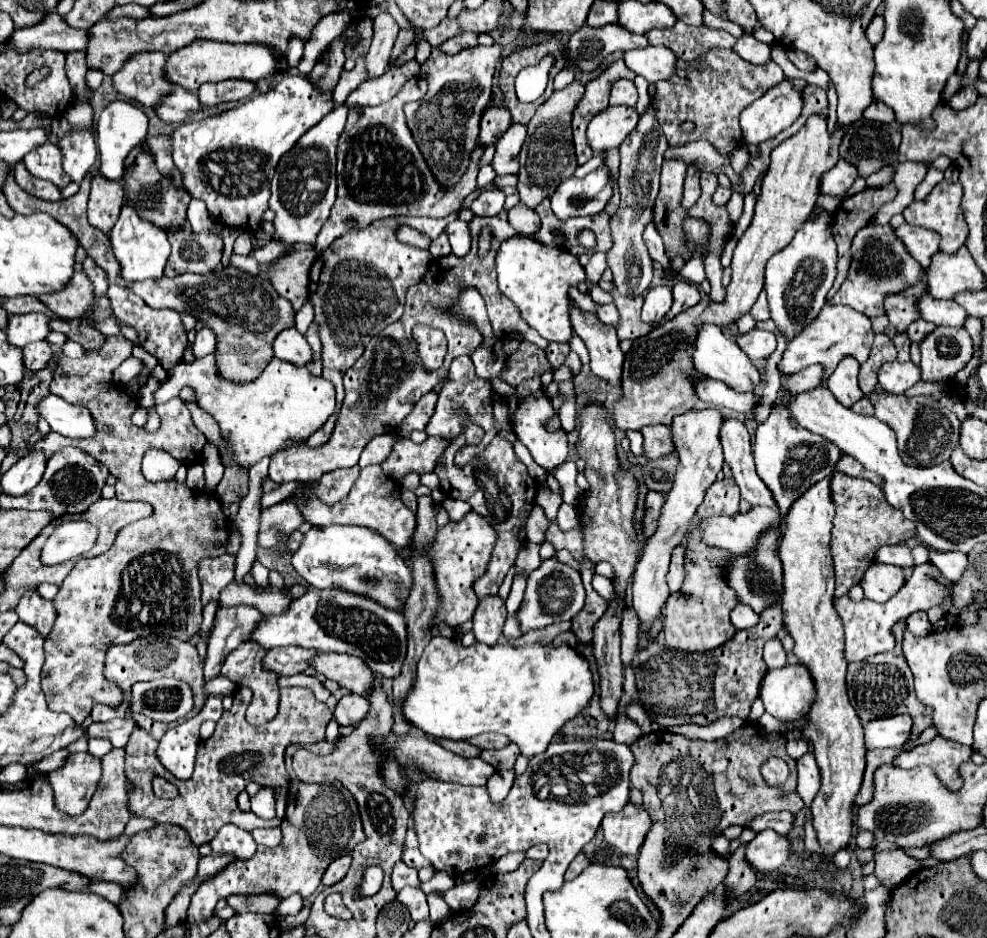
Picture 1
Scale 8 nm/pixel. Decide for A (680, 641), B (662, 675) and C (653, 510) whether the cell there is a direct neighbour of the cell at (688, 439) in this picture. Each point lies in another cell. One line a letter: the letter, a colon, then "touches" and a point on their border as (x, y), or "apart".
A: touches (664, 607)
B: touches (648, 647)
C: touches (659, 516)

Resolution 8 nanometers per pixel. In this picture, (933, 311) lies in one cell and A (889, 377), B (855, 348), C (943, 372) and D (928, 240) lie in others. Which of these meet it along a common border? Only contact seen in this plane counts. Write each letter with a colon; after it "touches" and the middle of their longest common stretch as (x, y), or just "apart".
A: apart
B: apart
C: touches (950, 327)
D: apart

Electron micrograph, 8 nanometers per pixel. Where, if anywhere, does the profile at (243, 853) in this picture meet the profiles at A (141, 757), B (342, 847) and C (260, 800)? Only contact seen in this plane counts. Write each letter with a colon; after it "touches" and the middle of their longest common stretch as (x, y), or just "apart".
A: touches (231, 823)
B: touches (249, 858)
C: apart

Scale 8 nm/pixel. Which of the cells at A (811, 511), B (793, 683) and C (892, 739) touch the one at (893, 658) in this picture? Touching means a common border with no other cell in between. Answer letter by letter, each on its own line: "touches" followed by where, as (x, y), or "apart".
A: touches (848, 696)
B: apart
C: touches (895, 714)

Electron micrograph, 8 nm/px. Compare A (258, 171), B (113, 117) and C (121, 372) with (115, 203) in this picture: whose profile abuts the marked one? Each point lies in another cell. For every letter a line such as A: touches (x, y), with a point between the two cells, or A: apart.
A: apart
B: touches (107, 178)
C: apart

